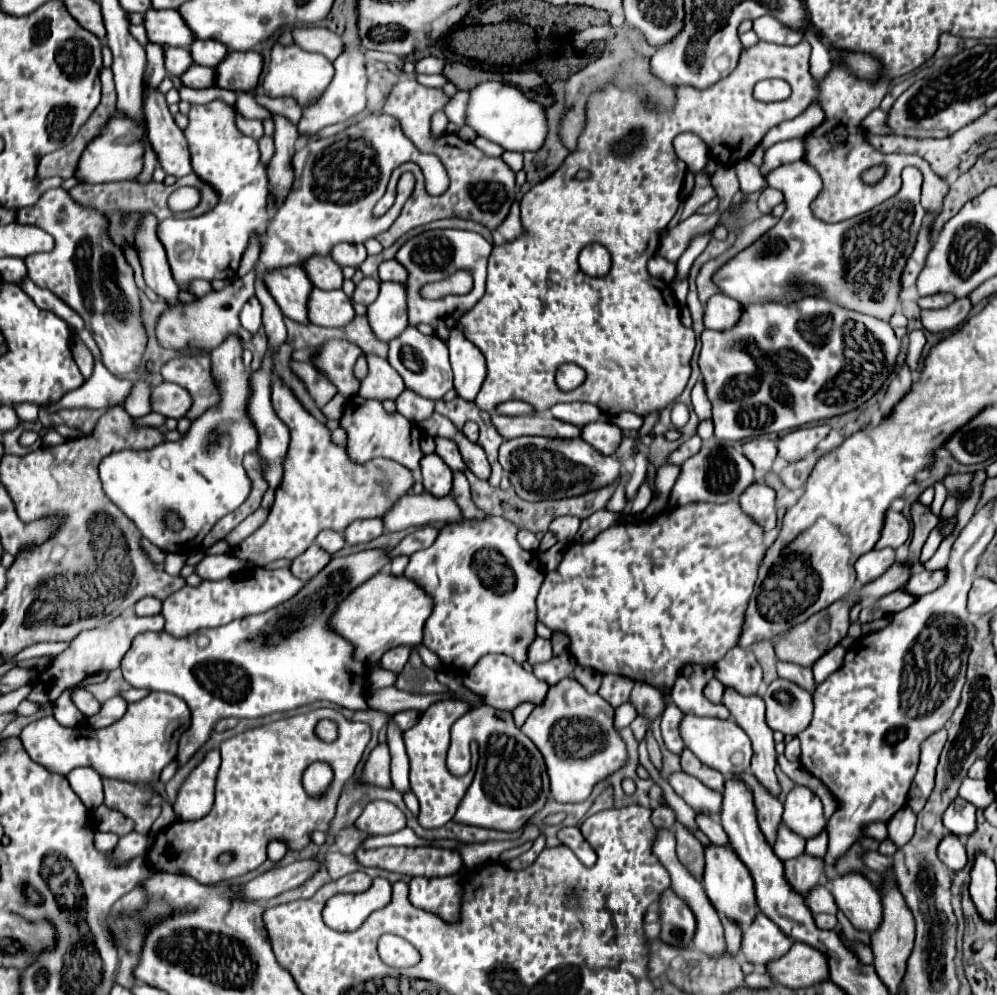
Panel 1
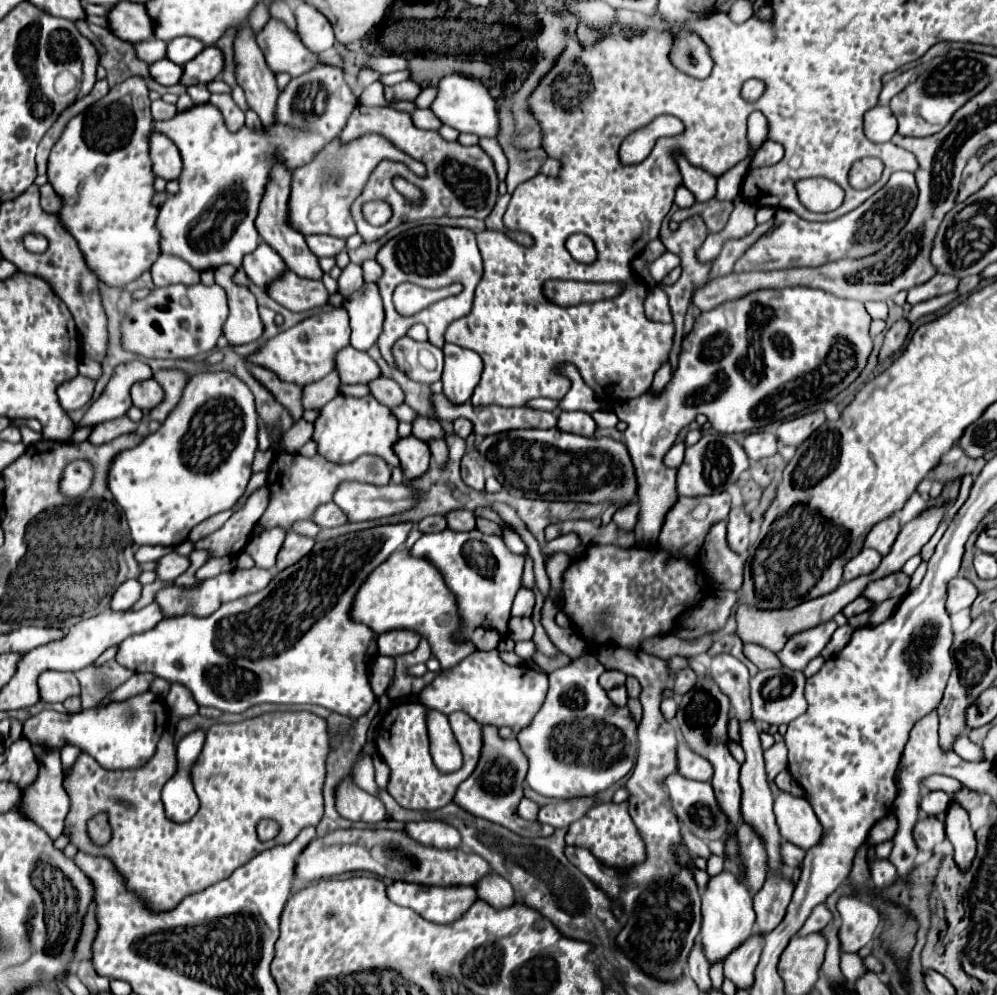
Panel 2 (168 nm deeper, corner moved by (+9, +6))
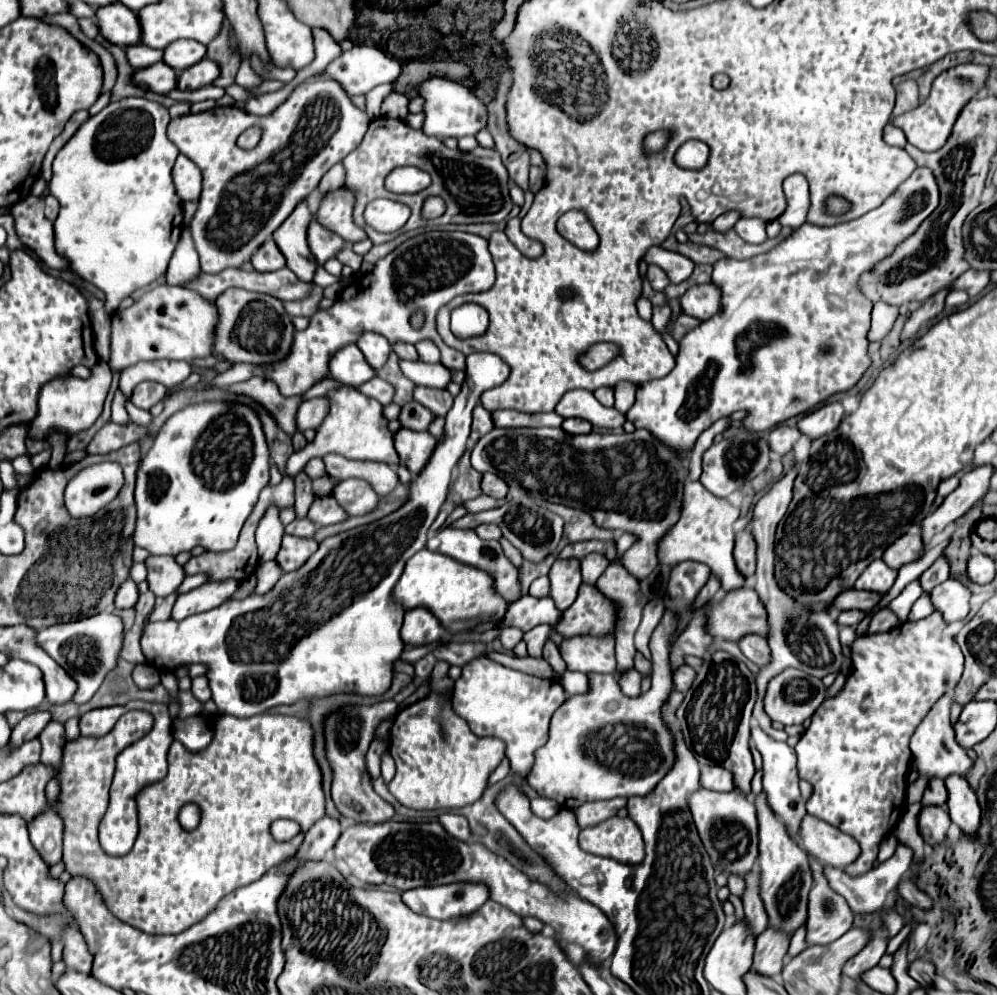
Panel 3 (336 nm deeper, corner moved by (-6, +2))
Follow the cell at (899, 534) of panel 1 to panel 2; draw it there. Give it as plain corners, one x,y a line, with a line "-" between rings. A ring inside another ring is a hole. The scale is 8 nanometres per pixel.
898,515
888,517
888,519
884,519
884,521
874,525
874,529
868,533
868,537
864,541
864,547
876,549
878,553
886,555
890,551
892,543
896,541
898,533
900,533
900,519
898,519

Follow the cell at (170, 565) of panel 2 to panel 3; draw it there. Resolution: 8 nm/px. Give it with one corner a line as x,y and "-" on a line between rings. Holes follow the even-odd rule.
149,555
145,559
145,565
147,565
149,591
153,591
159,597
171,595
181,585
181,581
185,579
183,567
177,565
173,557

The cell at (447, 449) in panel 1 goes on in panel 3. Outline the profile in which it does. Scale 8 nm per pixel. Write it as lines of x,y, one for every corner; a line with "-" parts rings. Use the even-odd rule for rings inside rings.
411,401
411,405
403,405
399,413
399,423
413,431
427,431
429,423
433,421
433,415
427,411
427,407
419,405
417,401

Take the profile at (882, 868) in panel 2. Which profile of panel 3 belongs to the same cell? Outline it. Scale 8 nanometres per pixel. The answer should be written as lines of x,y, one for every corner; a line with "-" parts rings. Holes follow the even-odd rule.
903,879
903,881
899,883
897,891
899,891
899,895
901,895
905,901
909,901
911,905
915,905
915,907
919,907
919,909
923,909
923,911
929,911
929,909
931,909
931,897
927,897
927,895
925,895
915,883
911,883
909,879

